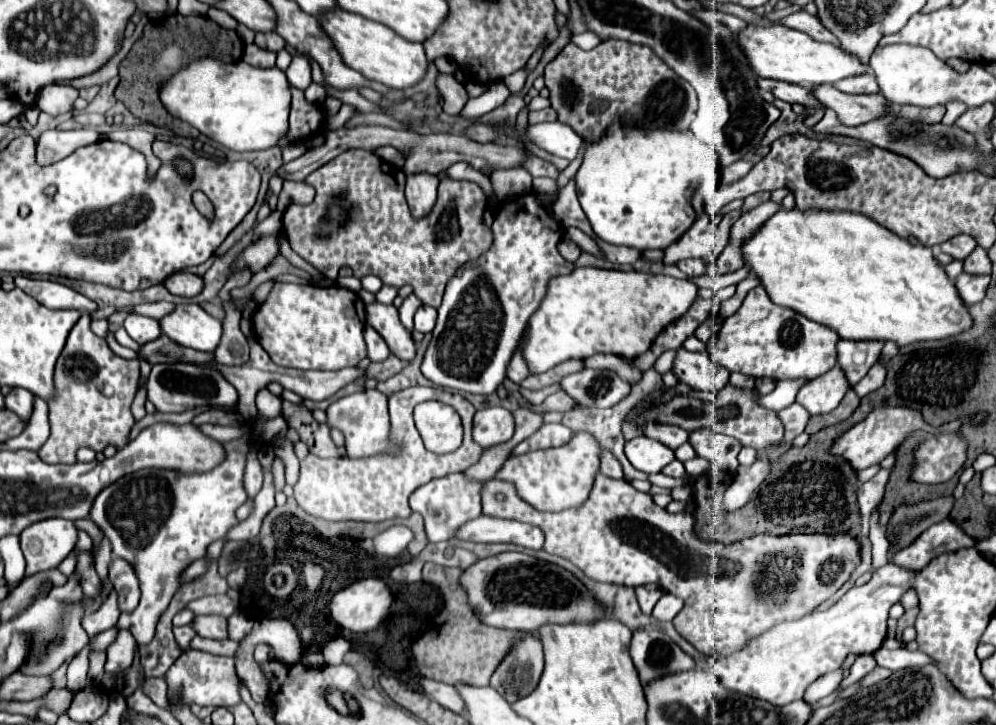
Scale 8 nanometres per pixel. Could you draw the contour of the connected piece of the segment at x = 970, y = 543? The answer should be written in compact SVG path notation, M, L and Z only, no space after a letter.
M950 516L938 524L932 524L924 534L920 534L910 546L900 550L890 562L904 566L904 568L914 568L920 570L924 568L934 556L950 550L960 550L960 548L974 548L976 540L966 536Z

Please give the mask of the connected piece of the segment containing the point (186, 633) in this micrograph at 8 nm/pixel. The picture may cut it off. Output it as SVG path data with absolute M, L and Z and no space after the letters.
M188 624L188 626L182 626L182 628L174 628L174 636L176 636L176 642L182 648L188 648L188 644L196 636L196 632L194 632L194 626Z

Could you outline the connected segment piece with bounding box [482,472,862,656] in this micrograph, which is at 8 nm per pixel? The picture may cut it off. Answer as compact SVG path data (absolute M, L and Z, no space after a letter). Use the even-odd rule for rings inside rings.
M596 474L592 492L588 500L578 508L568 508L562 512L540 512L518 496L514 484L504 480L488 480L482 488L482 512L498 518L512 518L518 522L528 522L542 528L546 536L546 552L562 556L576 564L586 576L618 584L618 586L642 586L642 584L660 584L670 594L684 598L684 610L674 618L674 628L686 638L694 648L712 656L728 656L744 644L766 630L770 630L776 622L790 622L810 614L816 606L826 602L840 586L850 578L854 568L860 564L862 544L856 536L838 534L786 534L786 536L770 536L760 534L752 538L744 538L732 544L702 540L694 534L694 516L686 516L682 512L668 514L664 508L656 506L650 494L638 492L626 480L614 480ZM502 492L506 496L504 502L496 502L496 494Z

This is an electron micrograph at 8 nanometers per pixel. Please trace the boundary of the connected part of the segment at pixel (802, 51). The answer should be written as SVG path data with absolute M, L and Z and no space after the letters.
M748 26L742 34L738 34L738 44L744 48L754 72L760 78L782 80L790 84L802 84L804 88L820 86L820 84L834 84L844 78L868 74L870 68L858 60L858 56L844 52L844 48L818 42L804 32L786 28L786 26Z

